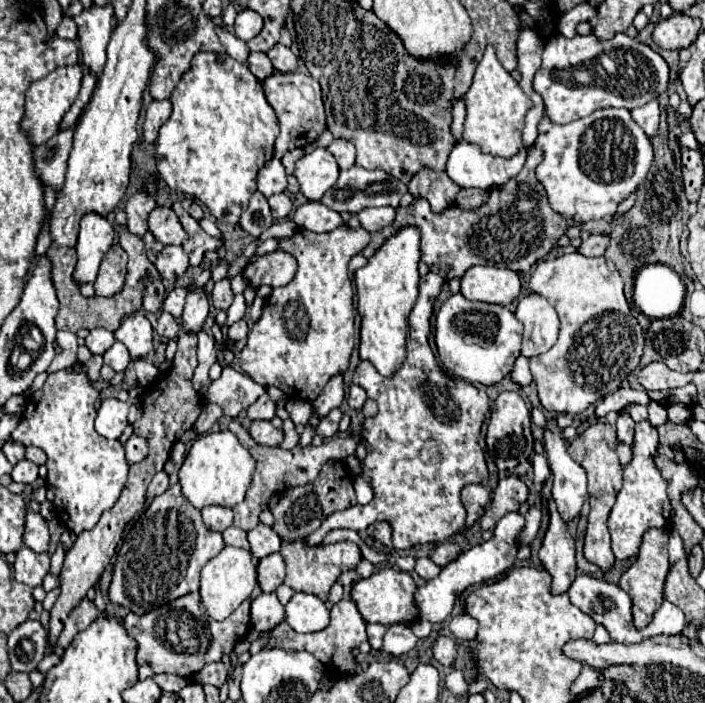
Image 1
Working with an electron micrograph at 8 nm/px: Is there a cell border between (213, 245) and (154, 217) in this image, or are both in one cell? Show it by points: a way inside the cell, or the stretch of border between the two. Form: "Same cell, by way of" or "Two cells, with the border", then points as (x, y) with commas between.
Two cells, with the border (172, 207), (175, 214), (179, 217), (179, 222), (181, 222), (185, 232), (188, 234), (188, 240), (182, 246)

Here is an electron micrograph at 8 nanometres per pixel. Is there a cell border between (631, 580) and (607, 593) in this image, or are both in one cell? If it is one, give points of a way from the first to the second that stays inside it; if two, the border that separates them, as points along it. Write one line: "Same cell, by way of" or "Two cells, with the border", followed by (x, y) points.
Two cells, with the border (618, 584), (619, 588), (627, 592), (631, 597), (632, 617), (635, 628), (646, 628), (652, 622), (657, 611)

